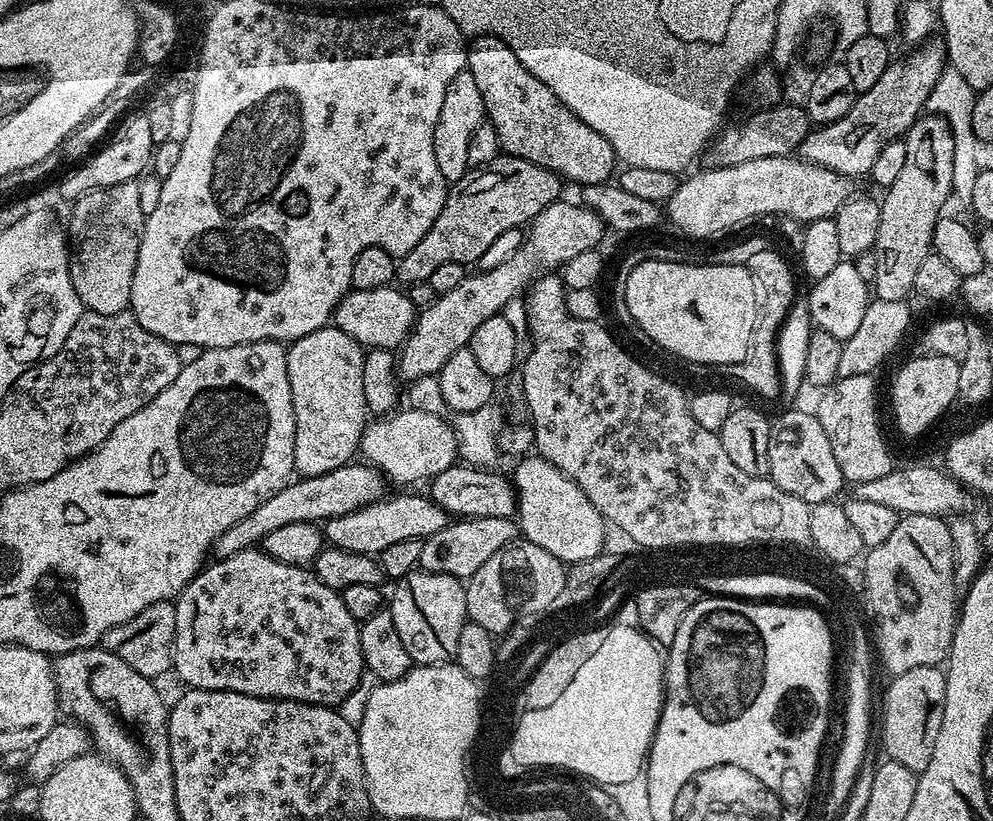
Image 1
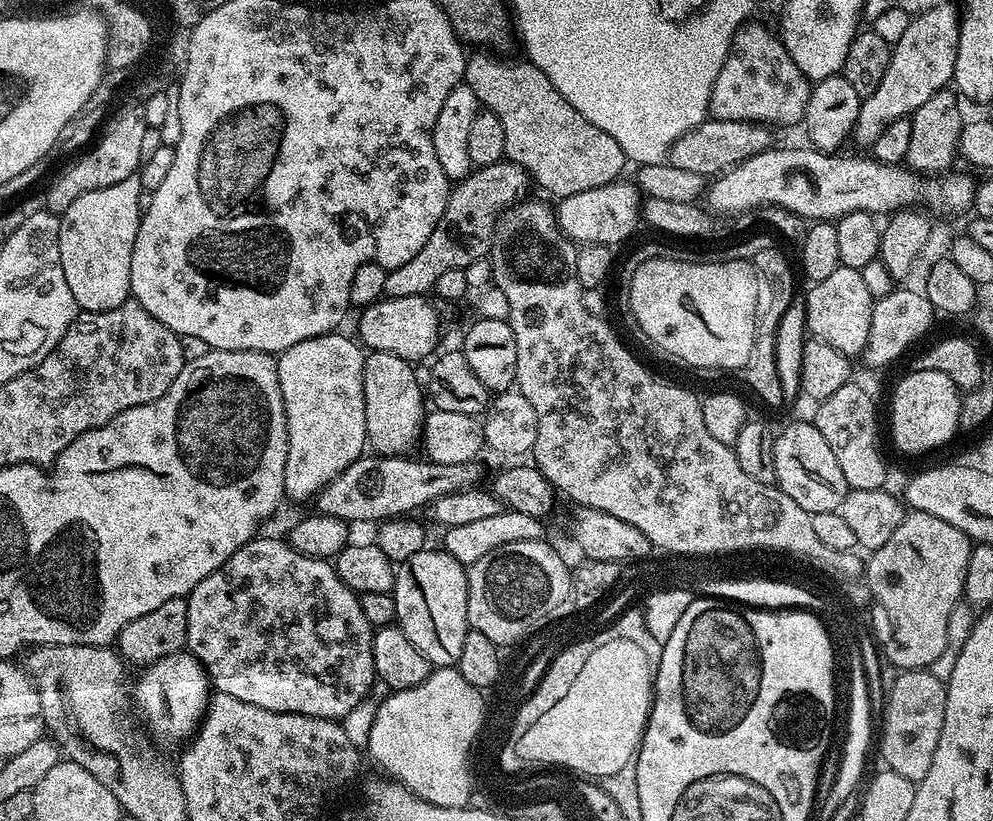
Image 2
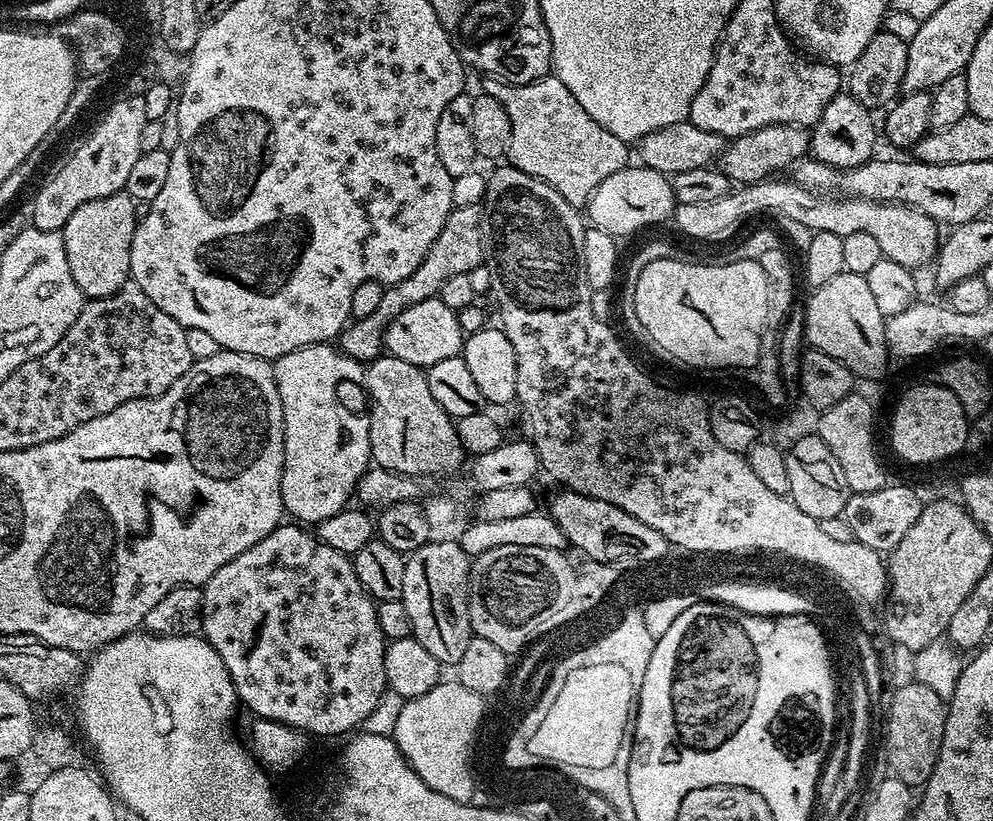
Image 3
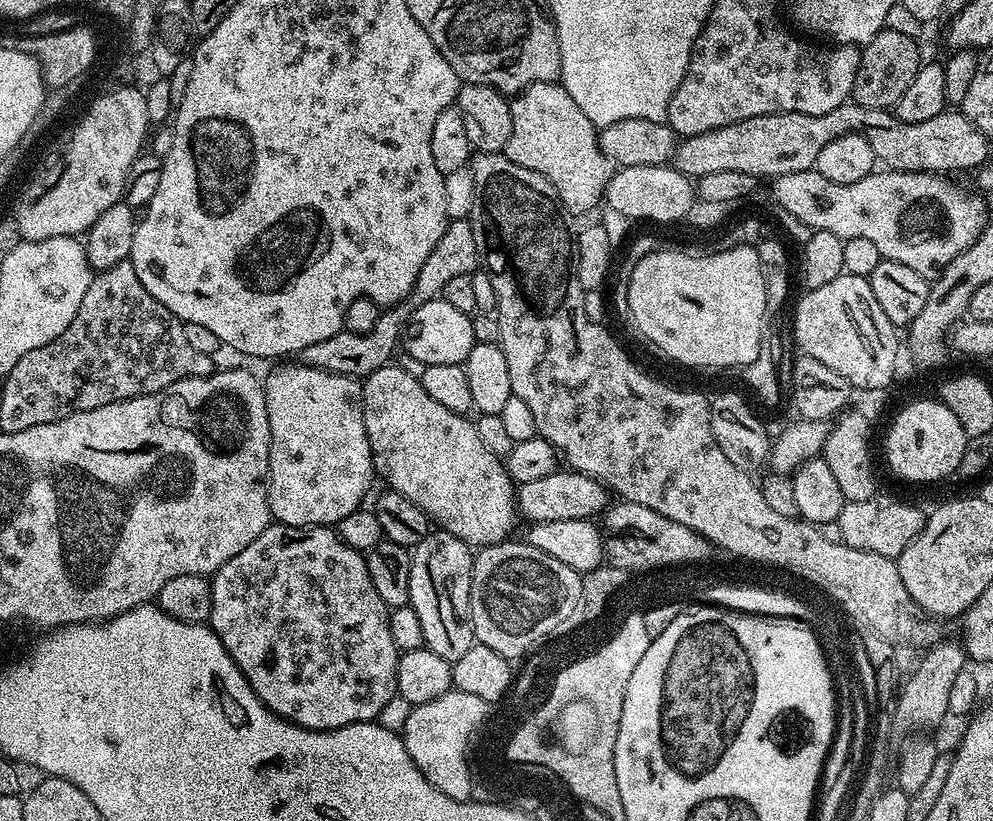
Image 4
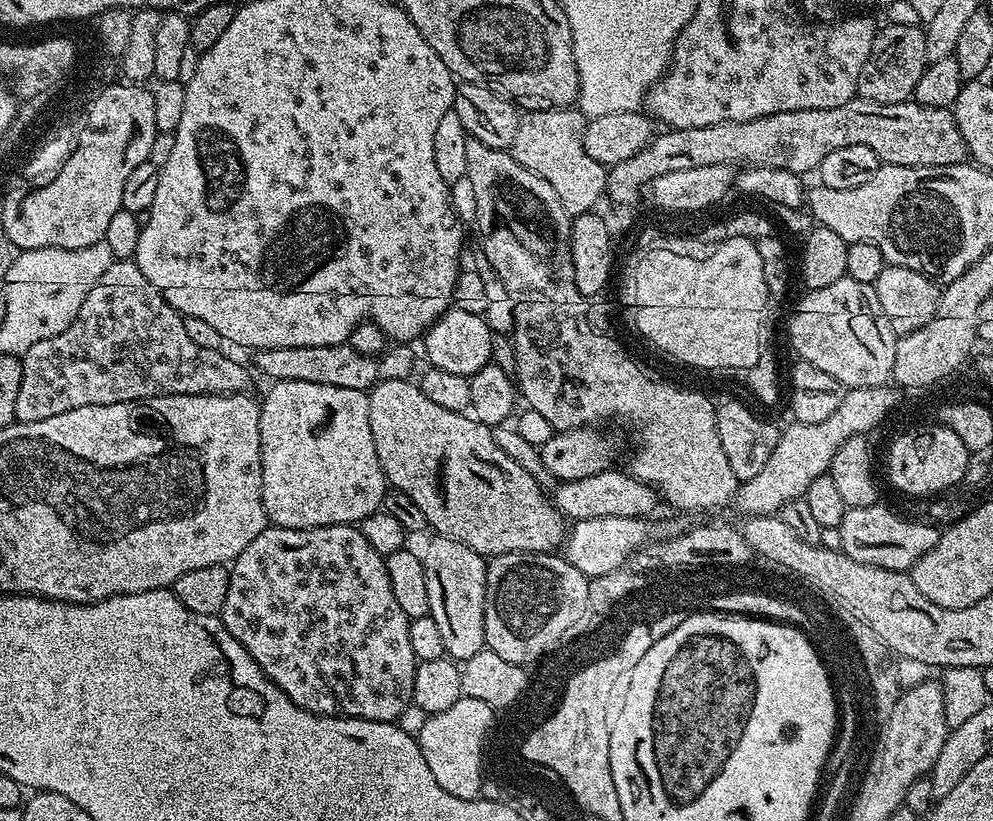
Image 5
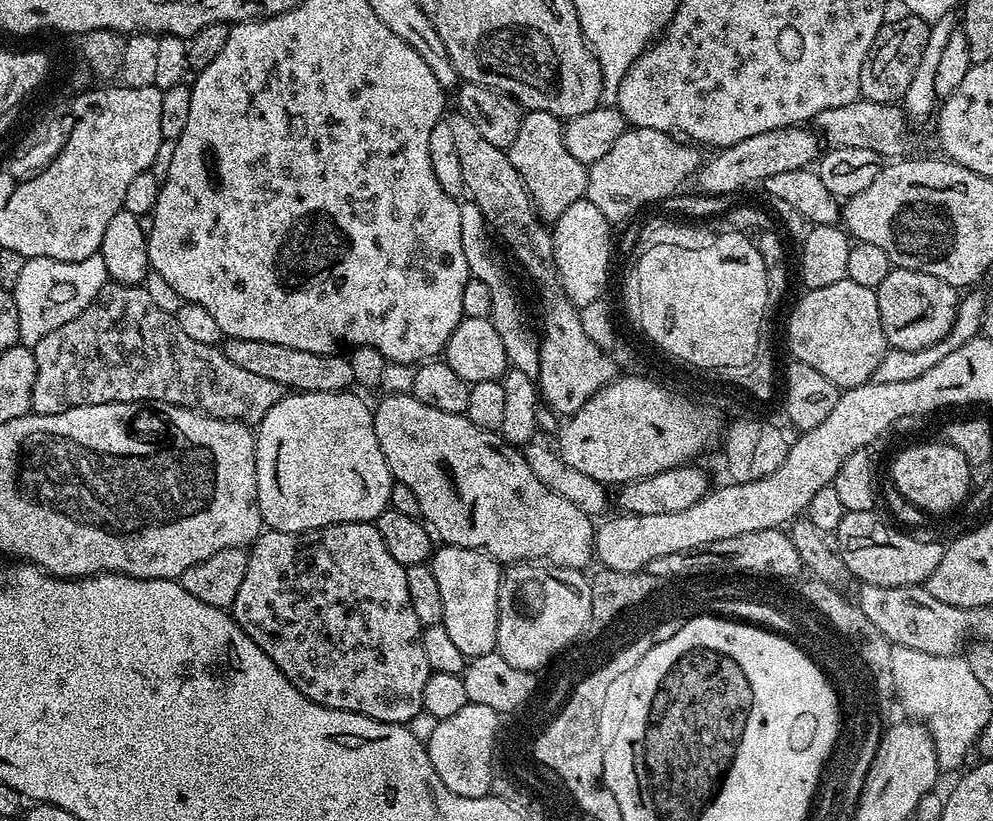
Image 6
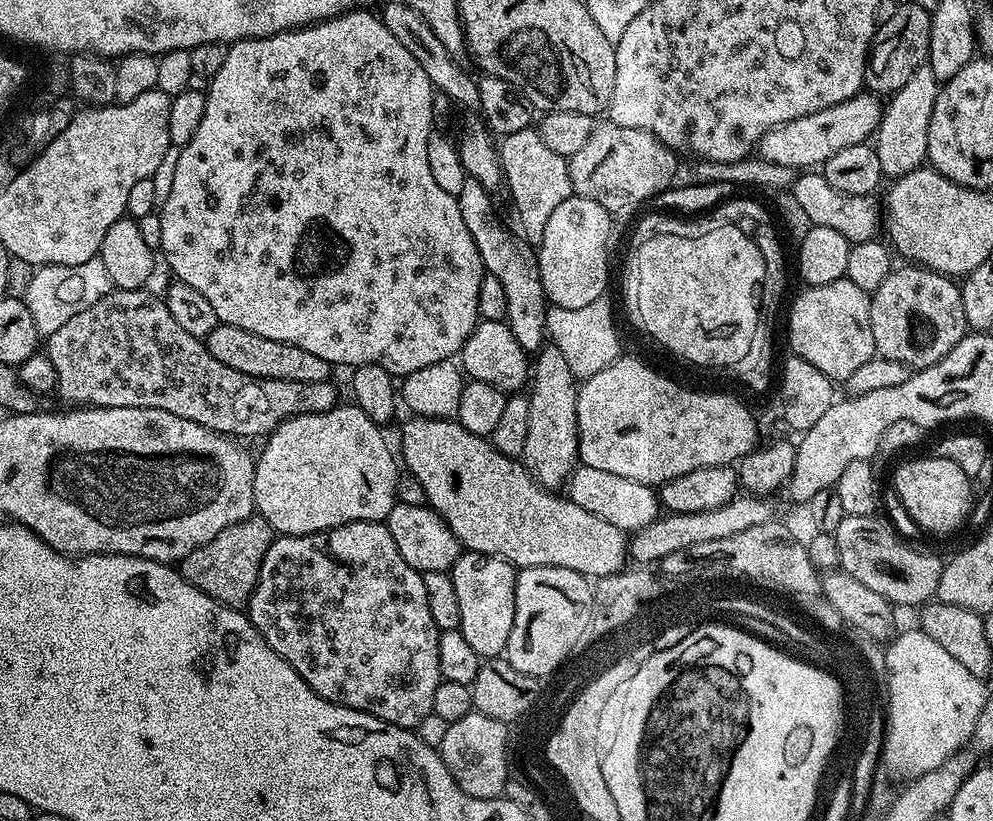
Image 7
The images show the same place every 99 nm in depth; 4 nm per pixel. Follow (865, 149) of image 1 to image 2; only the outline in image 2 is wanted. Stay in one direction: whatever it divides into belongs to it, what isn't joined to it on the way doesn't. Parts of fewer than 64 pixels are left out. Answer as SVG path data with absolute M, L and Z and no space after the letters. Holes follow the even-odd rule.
M951 2L934 6L933 9L911 17L905 34L902 35L902 38L896 44L891 45L892 57L886 66L886 74L882 74L882 82L878 86L878 90L874 90L874 94L865 96L860 101L854 140L864 144L864 146L871 146L878 138L878 134L882 134L882 130L890 122L911 117L912 113L918 110L918 106L922 106L922 102L926 102L926 98L930 98L930 94L949 87L950 81L956 75L960 22L961 17L958 15L957 5L955 8Z

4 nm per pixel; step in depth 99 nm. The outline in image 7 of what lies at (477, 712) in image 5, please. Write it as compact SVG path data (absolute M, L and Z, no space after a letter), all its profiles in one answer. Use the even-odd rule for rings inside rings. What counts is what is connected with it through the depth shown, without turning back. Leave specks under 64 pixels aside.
M471 711L448 725L438 751L442 762L446 762L454 782L458 782L458 786L466 795L483 800L495 800L503 793L504 784L510 778L510 758L503 751L503 742L504 732L499 724L481 719Z

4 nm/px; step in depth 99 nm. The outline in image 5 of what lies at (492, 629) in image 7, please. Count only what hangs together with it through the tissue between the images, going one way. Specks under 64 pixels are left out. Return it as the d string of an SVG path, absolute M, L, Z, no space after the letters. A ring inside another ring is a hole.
M433 535L428 549L422 552L426 570L426 598L430 598L428 615L438 622L445 653L457 662L474 658L484 647L484 599L486 598L485 557L470 546L445 536Z

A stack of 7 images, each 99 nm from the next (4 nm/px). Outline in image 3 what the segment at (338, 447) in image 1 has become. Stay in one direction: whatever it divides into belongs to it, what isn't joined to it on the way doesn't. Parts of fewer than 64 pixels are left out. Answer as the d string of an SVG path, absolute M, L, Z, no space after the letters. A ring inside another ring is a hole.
M331 343L311 344L290 354L282 354L272 364L284 419L284 465L280 479L282 502L285 513L301 525L318 525L349 507L356 494L356 483L372 464L364 370L365 365L361 361L350 358Z

